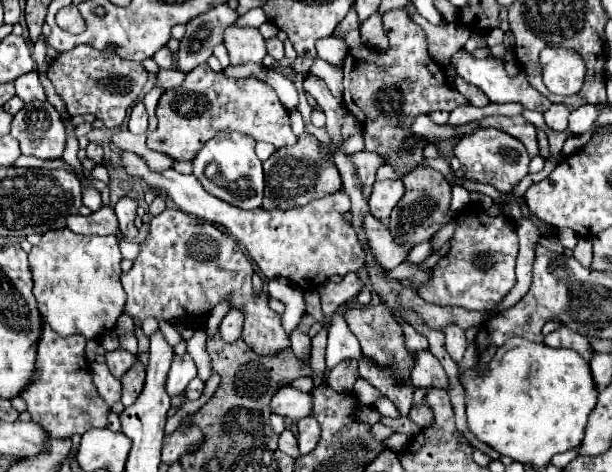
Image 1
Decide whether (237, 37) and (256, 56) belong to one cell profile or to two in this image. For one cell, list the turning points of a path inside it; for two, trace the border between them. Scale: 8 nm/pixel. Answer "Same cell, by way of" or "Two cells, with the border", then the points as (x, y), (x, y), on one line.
Same cell, by way of (249, 44)

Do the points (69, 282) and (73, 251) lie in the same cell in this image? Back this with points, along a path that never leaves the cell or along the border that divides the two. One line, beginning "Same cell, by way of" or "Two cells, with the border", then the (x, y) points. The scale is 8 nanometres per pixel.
Same cell, by way of (71, 267)

